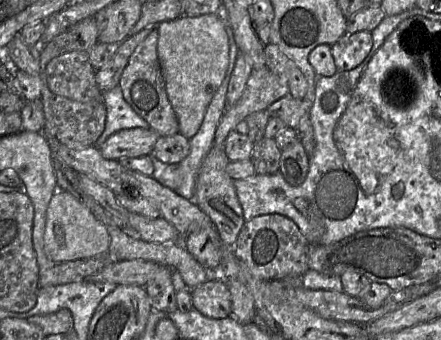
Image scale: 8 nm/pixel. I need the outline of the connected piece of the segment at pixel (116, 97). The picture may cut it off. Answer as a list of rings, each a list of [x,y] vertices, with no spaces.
[[[118,85],[104,92],[103,102],[106,106],[106,122],[103,133],[94,143],[96,147],[99,148],[109,136],[119,130],[135,127],[150,128],[147,121],[124,99]]]

